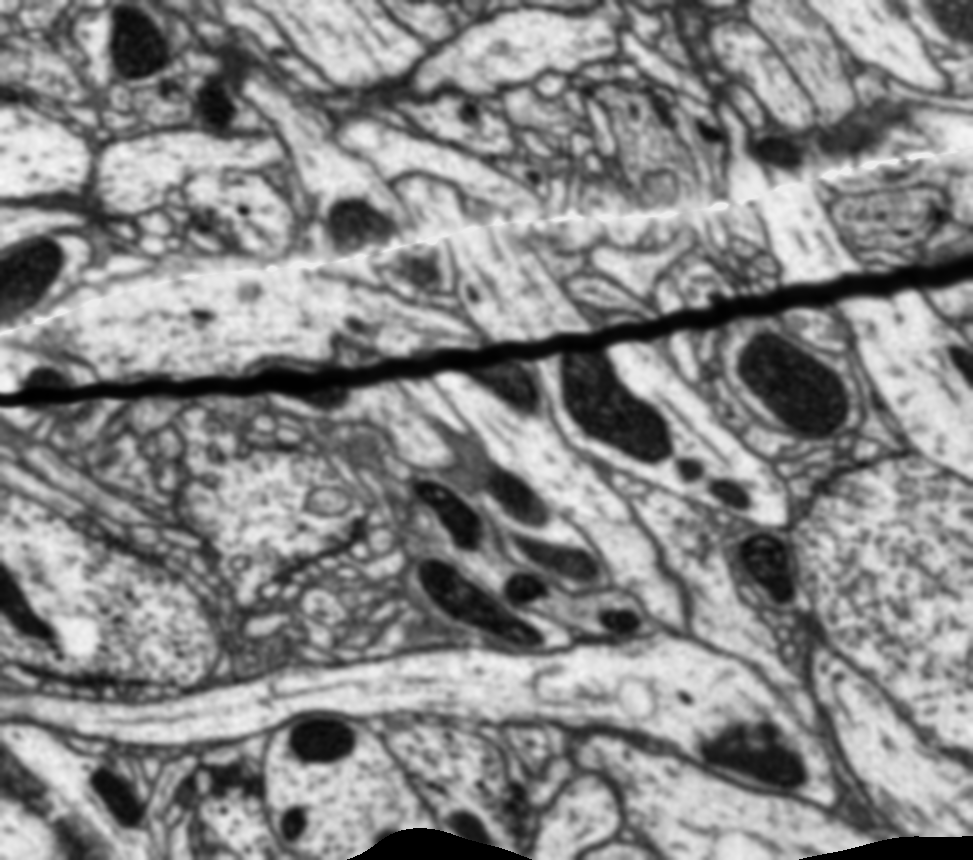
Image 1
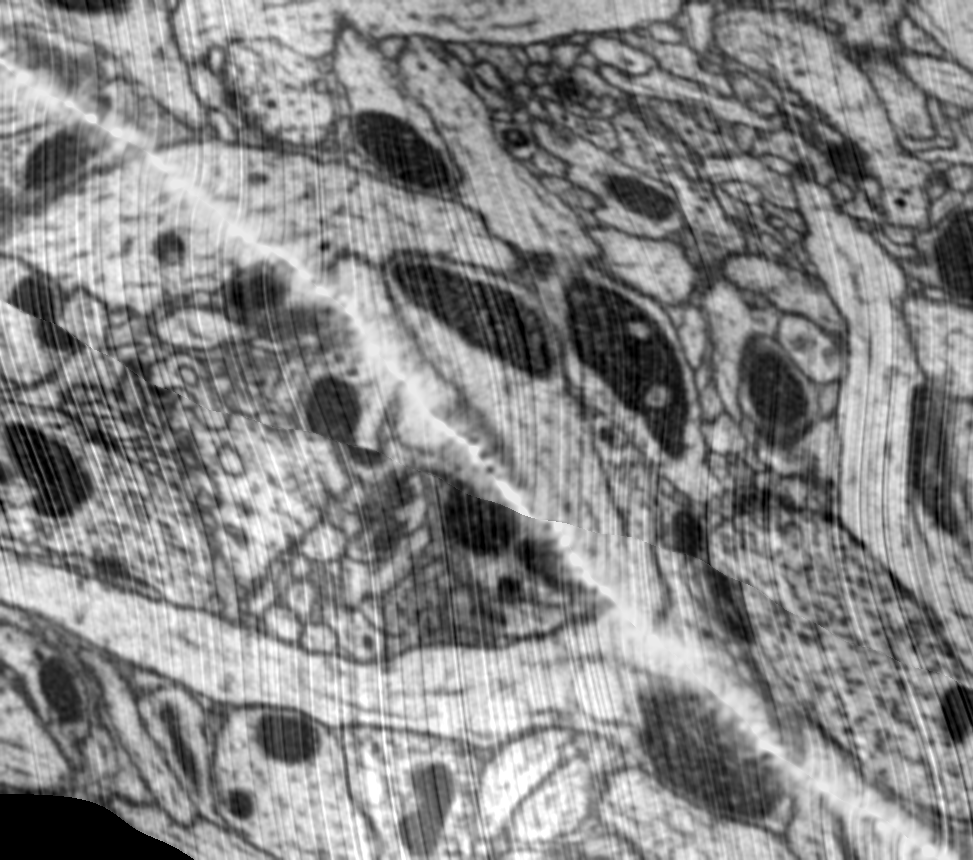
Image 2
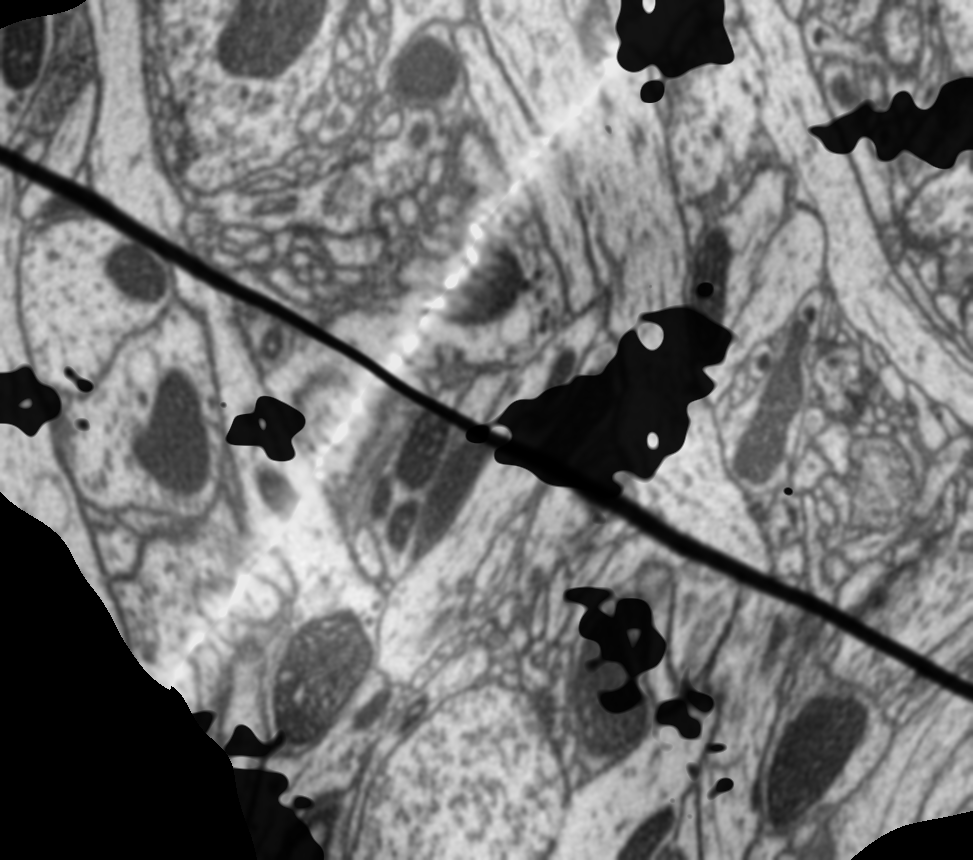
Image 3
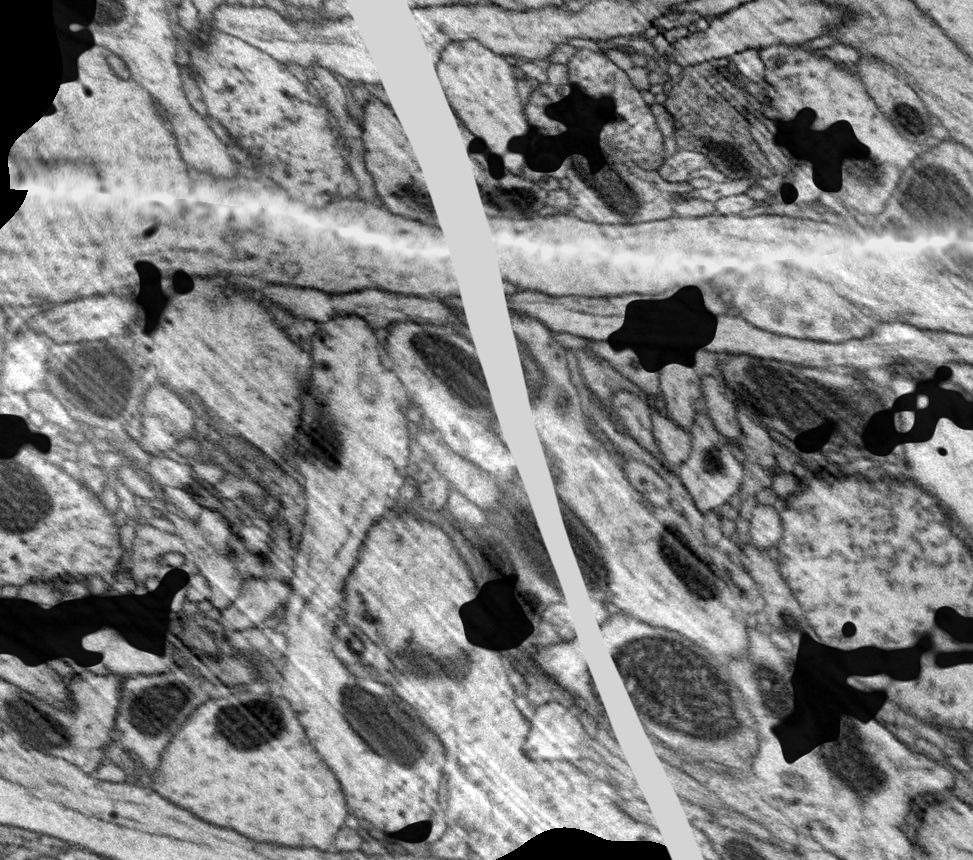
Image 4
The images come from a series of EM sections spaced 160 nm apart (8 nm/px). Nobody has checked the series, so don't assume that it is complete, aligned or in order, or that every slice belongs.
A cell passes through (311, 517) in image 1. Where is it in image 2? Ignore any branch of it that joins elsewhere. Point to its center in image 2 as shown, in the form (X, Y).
(288, 473)

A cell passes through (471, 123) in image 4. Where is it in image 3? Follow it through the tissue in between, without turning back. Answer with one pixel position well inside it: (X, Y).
(792, 266)

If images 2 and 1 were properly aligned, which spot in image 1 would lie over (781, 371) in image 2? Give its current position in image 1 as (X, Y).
(771, 353)

